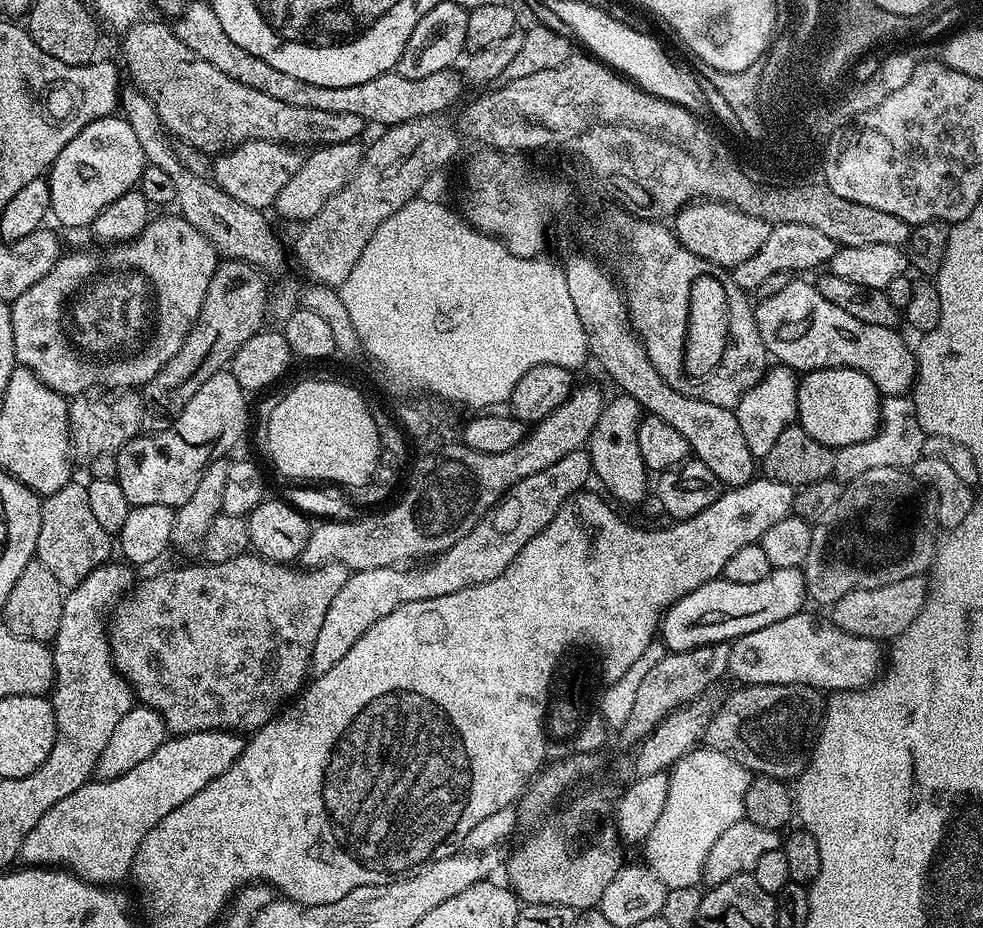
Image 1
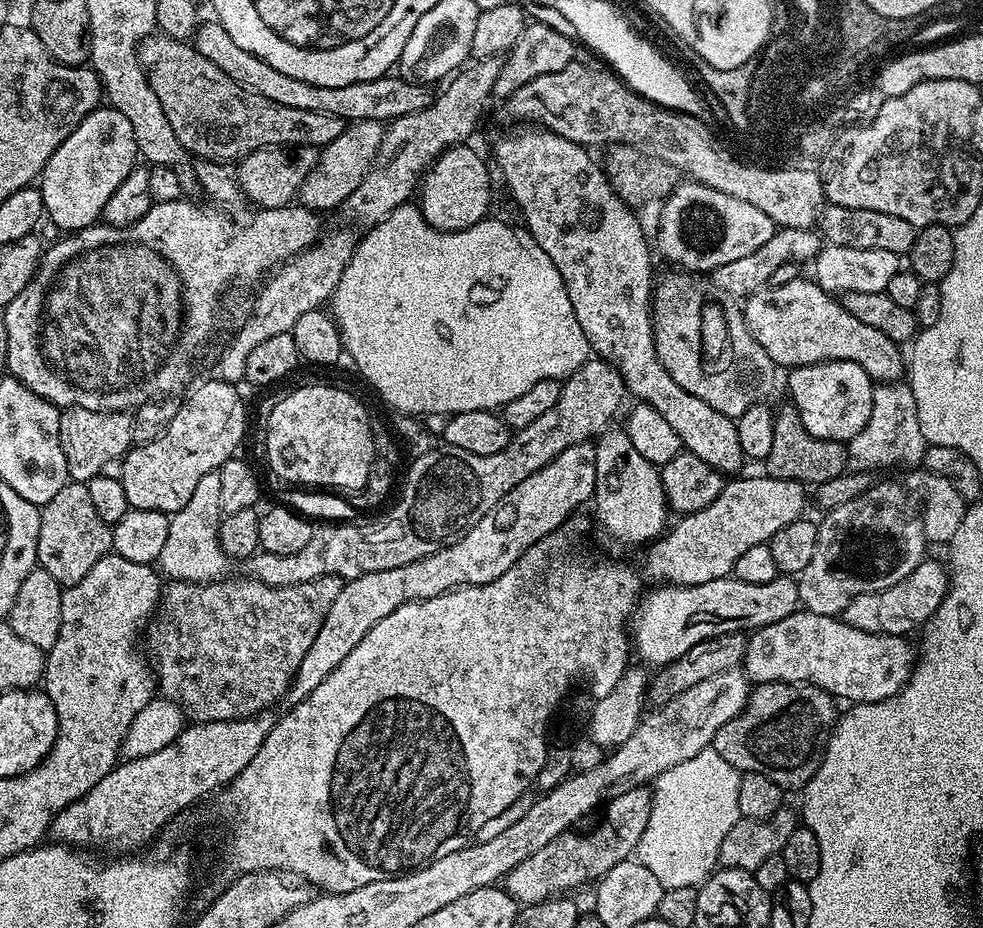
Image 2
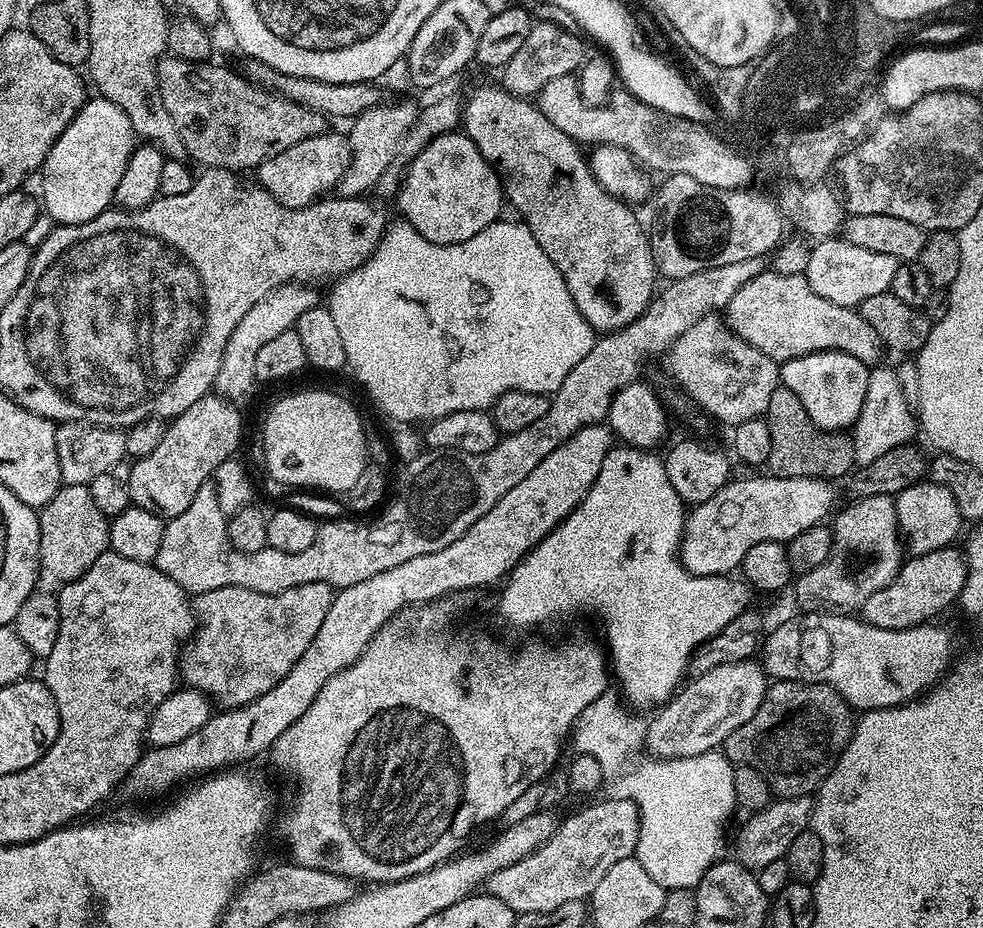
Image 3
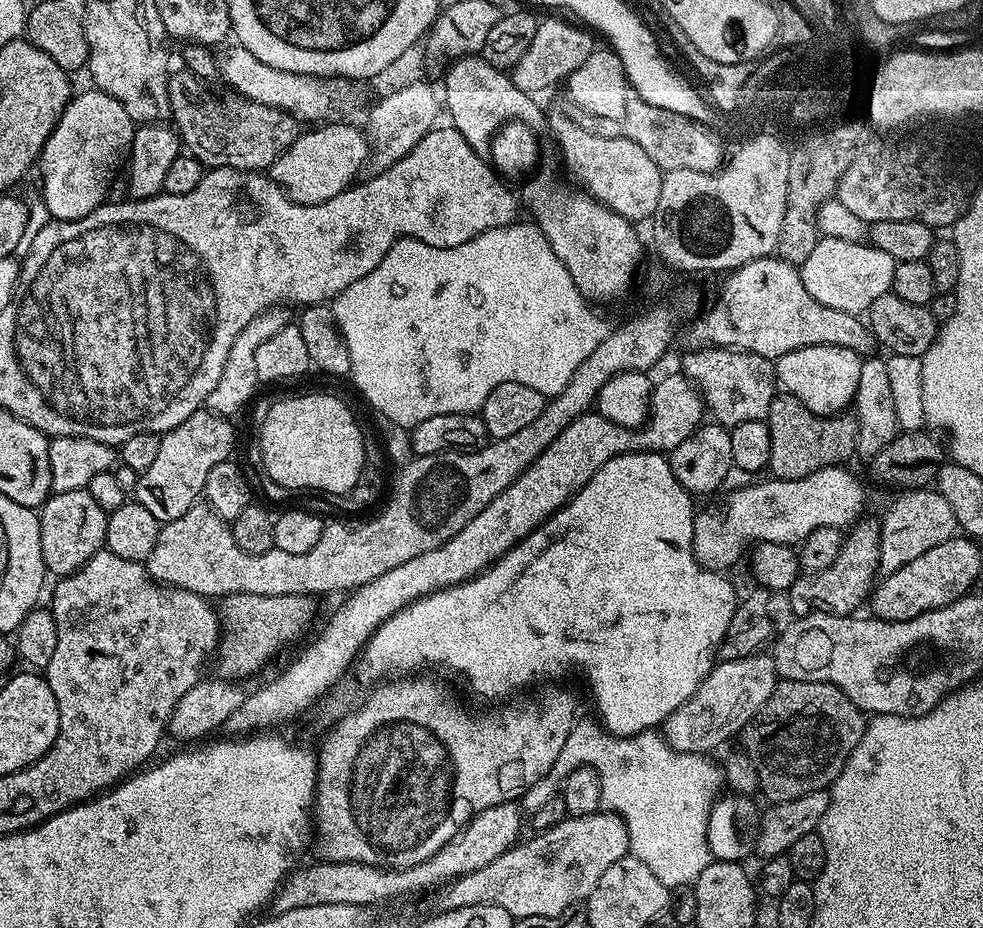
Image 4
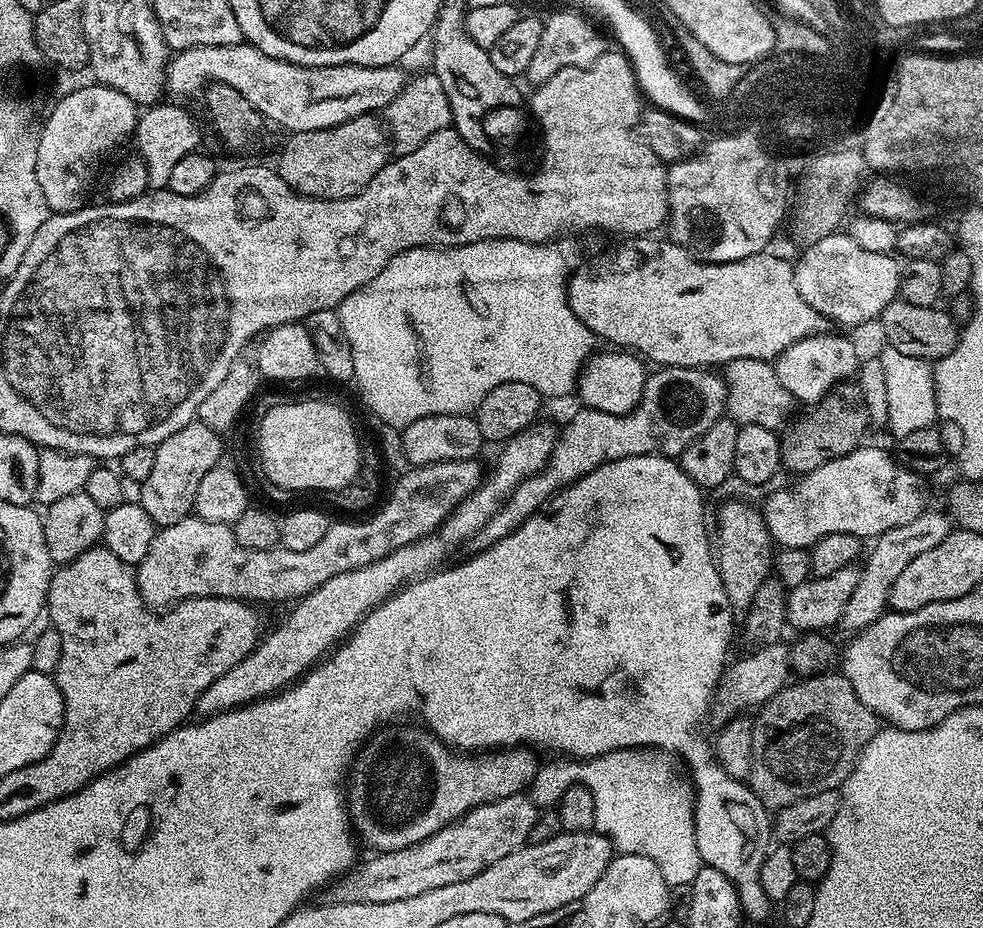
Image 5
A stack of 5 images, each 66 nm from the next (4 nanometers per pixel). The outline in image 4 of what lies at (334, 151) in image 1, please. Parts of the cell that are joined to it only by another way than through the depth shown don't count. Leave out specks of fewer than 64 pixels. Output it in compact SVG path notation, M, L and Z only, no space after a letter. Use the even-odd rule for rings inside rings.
M416 80L413 84L404 84L384 96L368 112L366 135L370 145L370 164L373 169L387 170L394 162L406 158L425 134L437 127L436 120L442 116L442 100L428 84Z

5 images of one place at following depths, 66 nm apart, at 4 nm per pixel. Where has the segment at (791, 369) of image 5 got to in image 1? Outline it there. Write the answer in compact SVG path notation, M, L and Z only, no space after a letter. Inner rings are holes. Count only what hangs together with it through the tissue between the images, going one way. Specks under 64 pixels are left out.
M823 368L803 373L796 385L796 414L801 428L818 438L818 442L833 450L866 442L880 428L880 392L862 374L853 368Z

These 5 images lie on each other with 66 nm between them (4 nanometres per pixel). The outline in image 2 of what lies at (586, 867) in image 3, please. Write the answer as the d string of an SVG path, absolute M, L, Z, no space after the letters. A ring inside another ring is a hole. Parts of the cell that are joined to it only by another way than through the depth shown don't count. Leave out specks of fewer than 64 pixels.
M647 787L626 790L626 794L618 794L618 798L607 801L603 812L604 817L593 832L566 831L554 838L554 842L542 846L538 854L530 854L526 862L518 862L518 866L508 872L502 884L517 905L540 904L557 894L571 893L568 892L571 888L580 888L588 883L591 885L614 870L618 862L629 859L646 830L646 822L650 822L652 793Z

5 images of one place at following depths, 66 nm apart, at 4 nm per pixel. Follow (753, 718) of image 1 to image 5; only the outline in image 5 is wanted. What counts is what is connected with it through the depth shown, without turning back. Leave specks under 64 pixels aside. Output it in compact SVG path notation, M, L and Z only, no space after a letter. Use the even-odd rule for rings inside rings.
M828 671L809 675L805 684L789 683L765 702L752 720L752 769L746 783L769 810L785 808L807 796L822 794L822 790L839 789L878 730L878 717L862 706L854 686L839 671Z

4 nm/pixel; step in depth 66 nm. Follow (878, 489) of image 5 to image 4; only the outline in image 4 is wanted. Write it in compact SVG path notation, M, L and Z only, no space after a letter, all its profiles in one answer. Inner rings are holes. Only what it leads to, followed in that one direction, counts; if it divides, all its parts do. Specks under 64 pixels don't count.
M848 466L823 468L797 480L767 478L761 484L748 484L730 493L717 508L697 511L692 545L696 547L700 567L728 570L724 568L730 567L757 542L796 546L822 526L844 530L857 523L865 515L868 492L850 469Z

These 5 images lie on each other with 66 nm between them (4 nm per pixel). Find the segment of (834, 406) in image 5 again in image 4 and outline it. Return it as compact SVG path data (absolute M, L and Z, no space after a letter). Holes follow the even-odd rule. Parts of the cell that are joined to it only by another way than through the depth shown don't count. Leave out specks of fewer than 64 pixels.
M777 394L772 397L766 423L770 430L770 458L767 471L775 479L806 478L814 474L814 470L847 465L848 459L857 455L859 422L855 415L819 416L806 410L806 406L798 402L798 398Z

